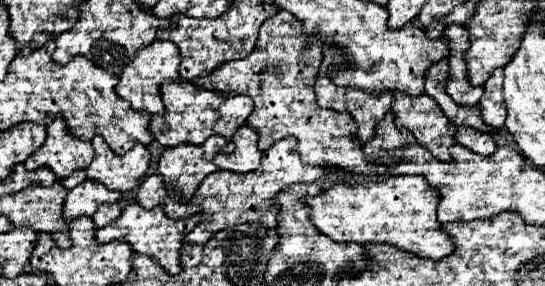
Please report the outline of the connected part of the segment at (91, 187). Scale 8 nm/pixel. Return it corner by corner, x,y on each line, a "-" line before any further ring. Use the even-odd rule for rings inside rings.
85,180
73,190
69,190
63,206
63,218
75,220
79,216
93,216
97,212
97,206
105,202
119,202
119,200
121,200
121,192
109,190
107,186
95,180

